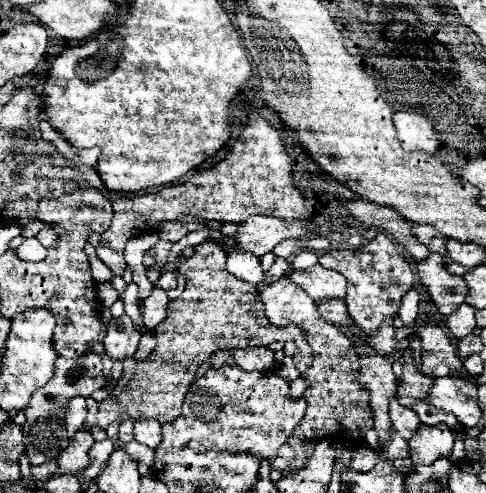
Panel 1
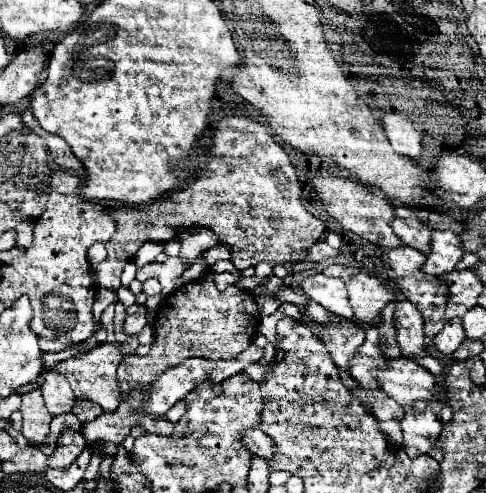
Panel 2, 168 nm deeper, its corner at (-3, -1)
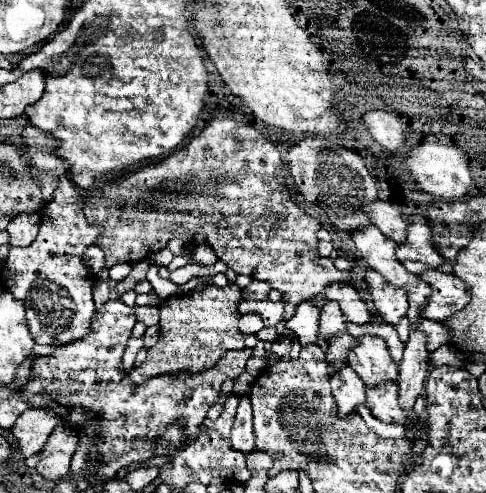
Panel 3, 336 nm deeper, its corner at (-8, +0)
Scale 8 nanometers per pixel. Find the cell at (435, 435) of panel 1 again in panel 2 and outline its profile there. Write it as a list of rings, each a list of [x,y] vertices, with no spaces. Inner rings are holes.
[[[413,405],[403,407],[403,421],[399,425],[403,431],[403,449],[411,459],[429,453],[443,429],[443,423],[431,409],[417,411]]]

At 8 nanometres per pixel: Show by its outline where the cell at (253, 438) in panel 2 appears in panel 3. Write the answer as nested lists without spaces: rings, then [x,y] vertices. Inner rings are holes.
[[[242,396],[238,404],[238,414],[232,426],[232,446],[244,454],[256,450],[256,438],[252,430],[252,406],[248,396]]]

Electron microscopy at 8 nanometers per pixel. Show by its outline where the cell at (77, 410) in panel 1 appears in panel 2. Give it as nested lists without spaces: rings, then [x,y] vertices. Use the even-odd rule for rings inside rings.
[[[51,371],[41,387],[41,393],[43,393],[43,399],[45,399],[45,405],[49,409],[49,413],[53,417],[61,415],[61,413],[69,413],[77,401],[75,393],[71,391],[67,379],[57,373],[57,371]]]

